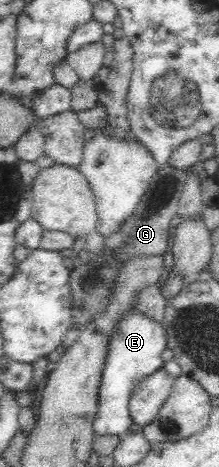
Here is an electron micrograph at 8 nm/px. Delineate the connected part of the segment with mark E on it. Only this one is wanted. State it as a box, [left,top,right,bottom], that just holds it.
[93,309,167,436]

